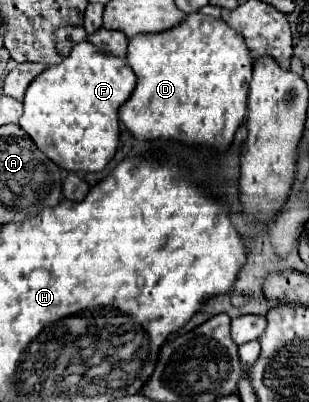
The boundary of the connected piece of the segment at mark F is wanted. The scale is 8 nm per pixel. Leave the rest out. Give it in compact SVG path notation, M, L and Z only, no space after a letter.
M82 41L72 49L72 53L68 55L68 59L64 59L64 63L48 67L30 83L24 97L24 115L20 117L18 125L30 135L34 145L40 151L44 151L44 155L58 167L66 171L84 171L84 173L102 171L114 157L118 145L120 133L118 109L132 95L134 85L136 77L124 59L104 55L90 41Z

